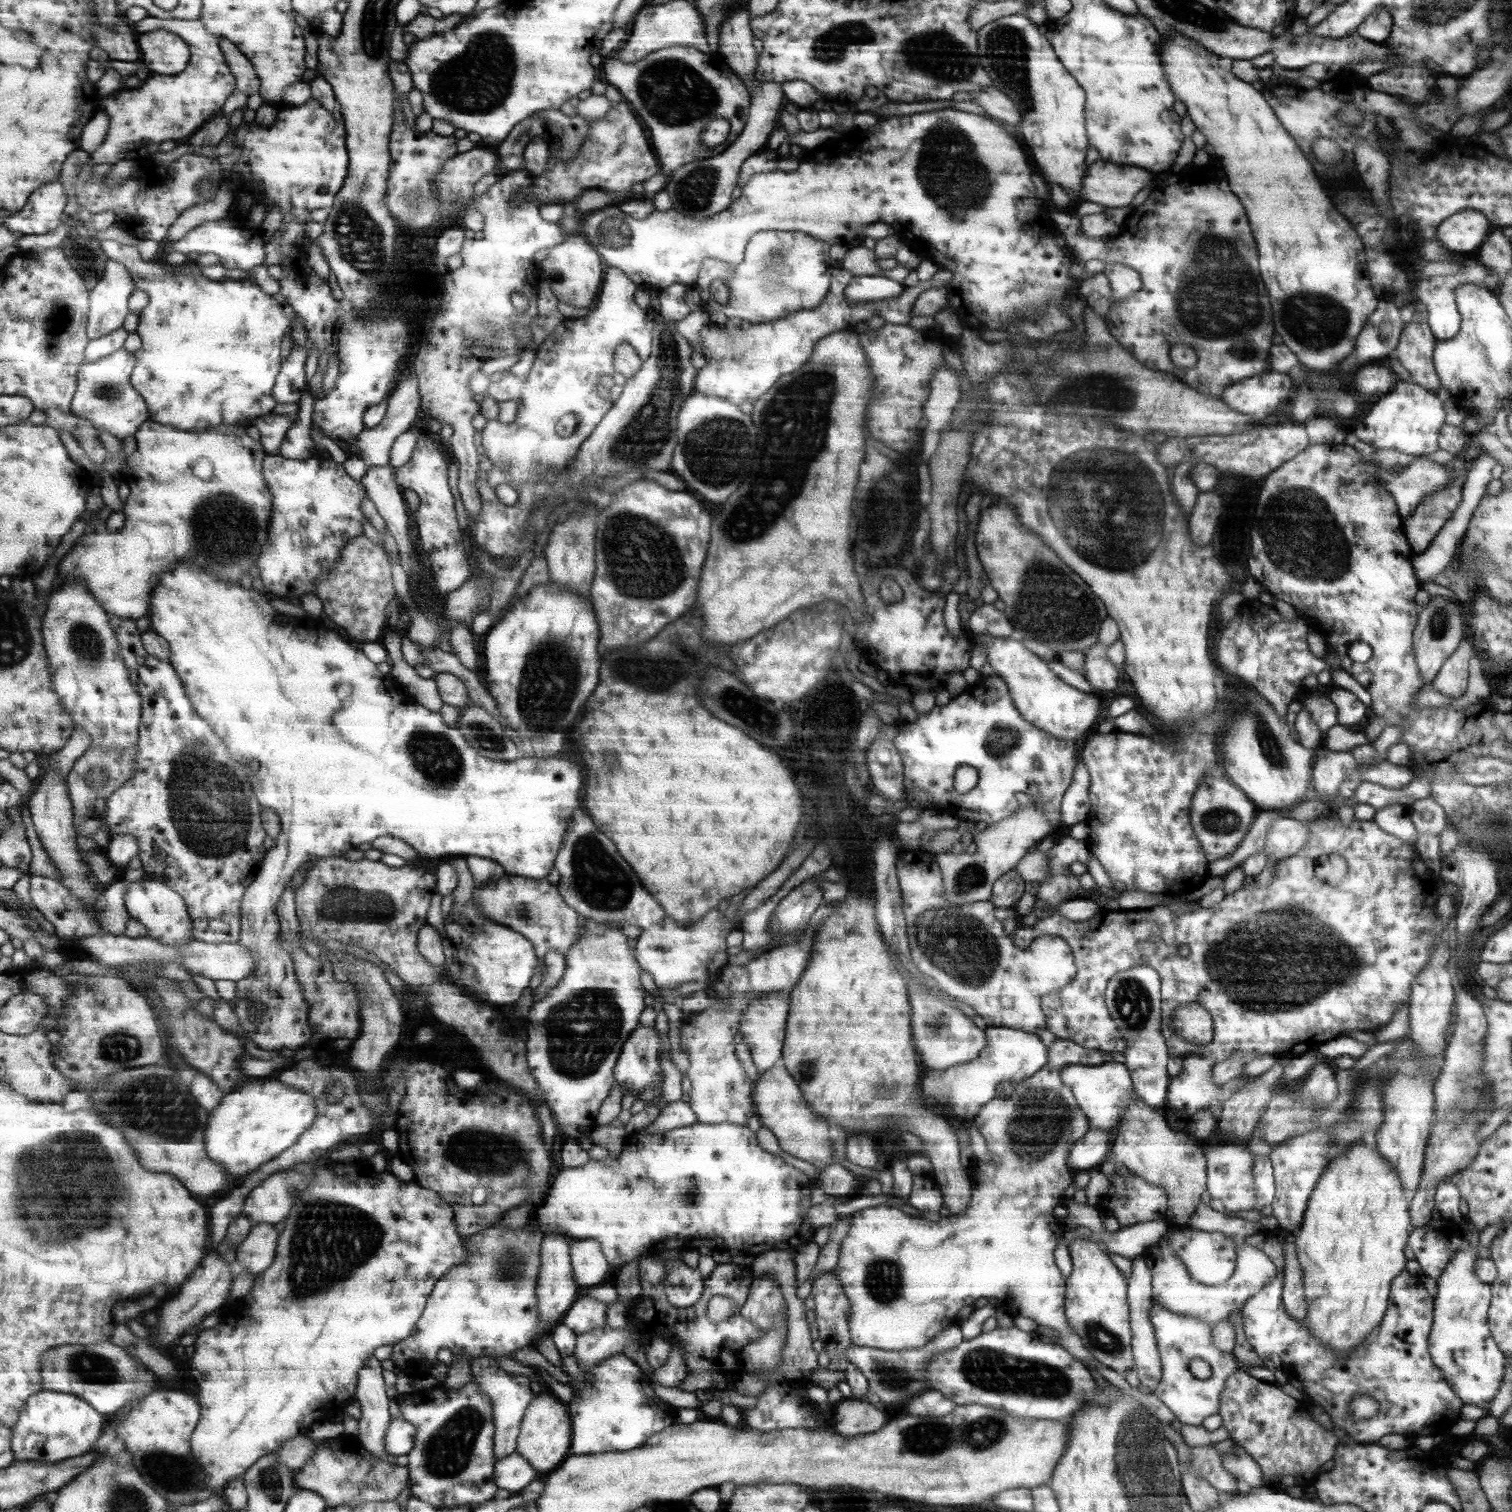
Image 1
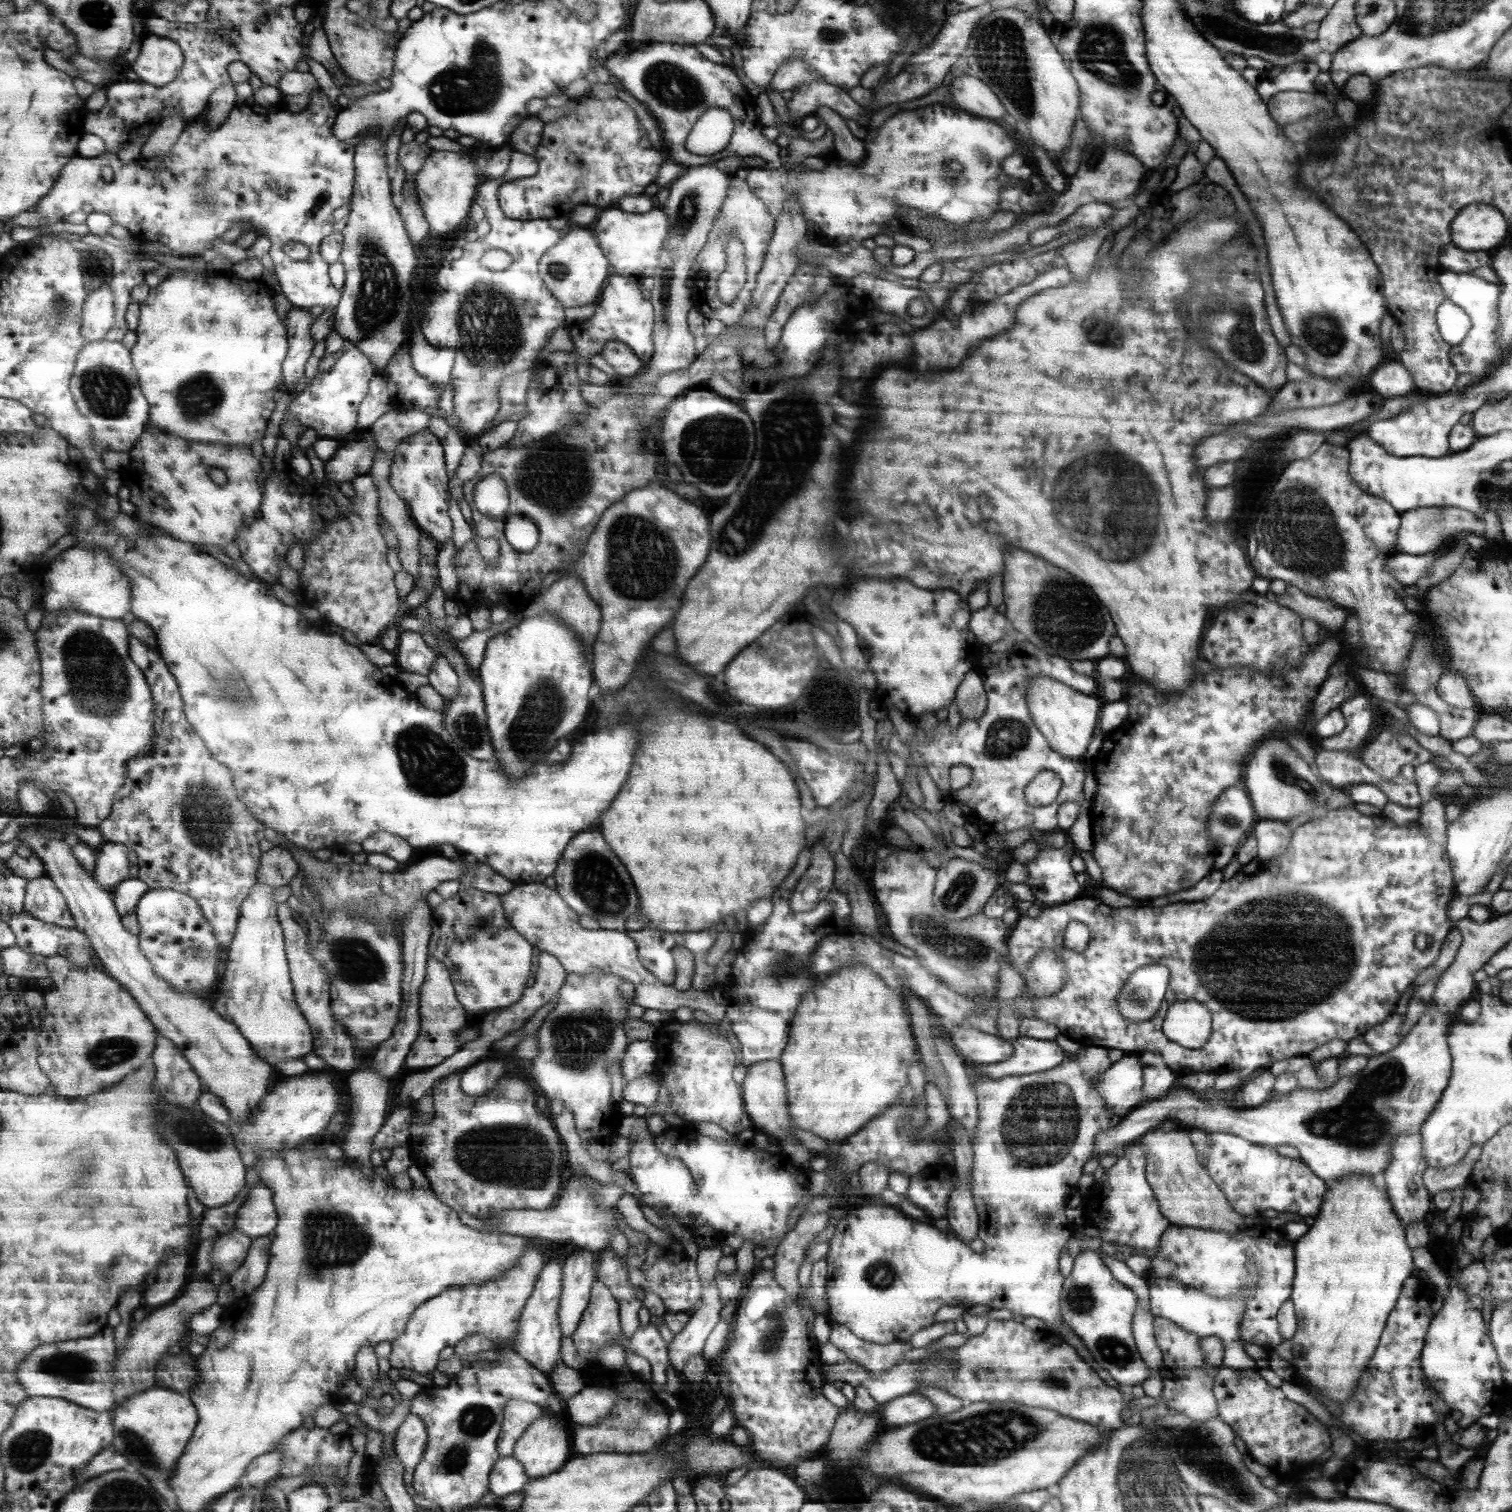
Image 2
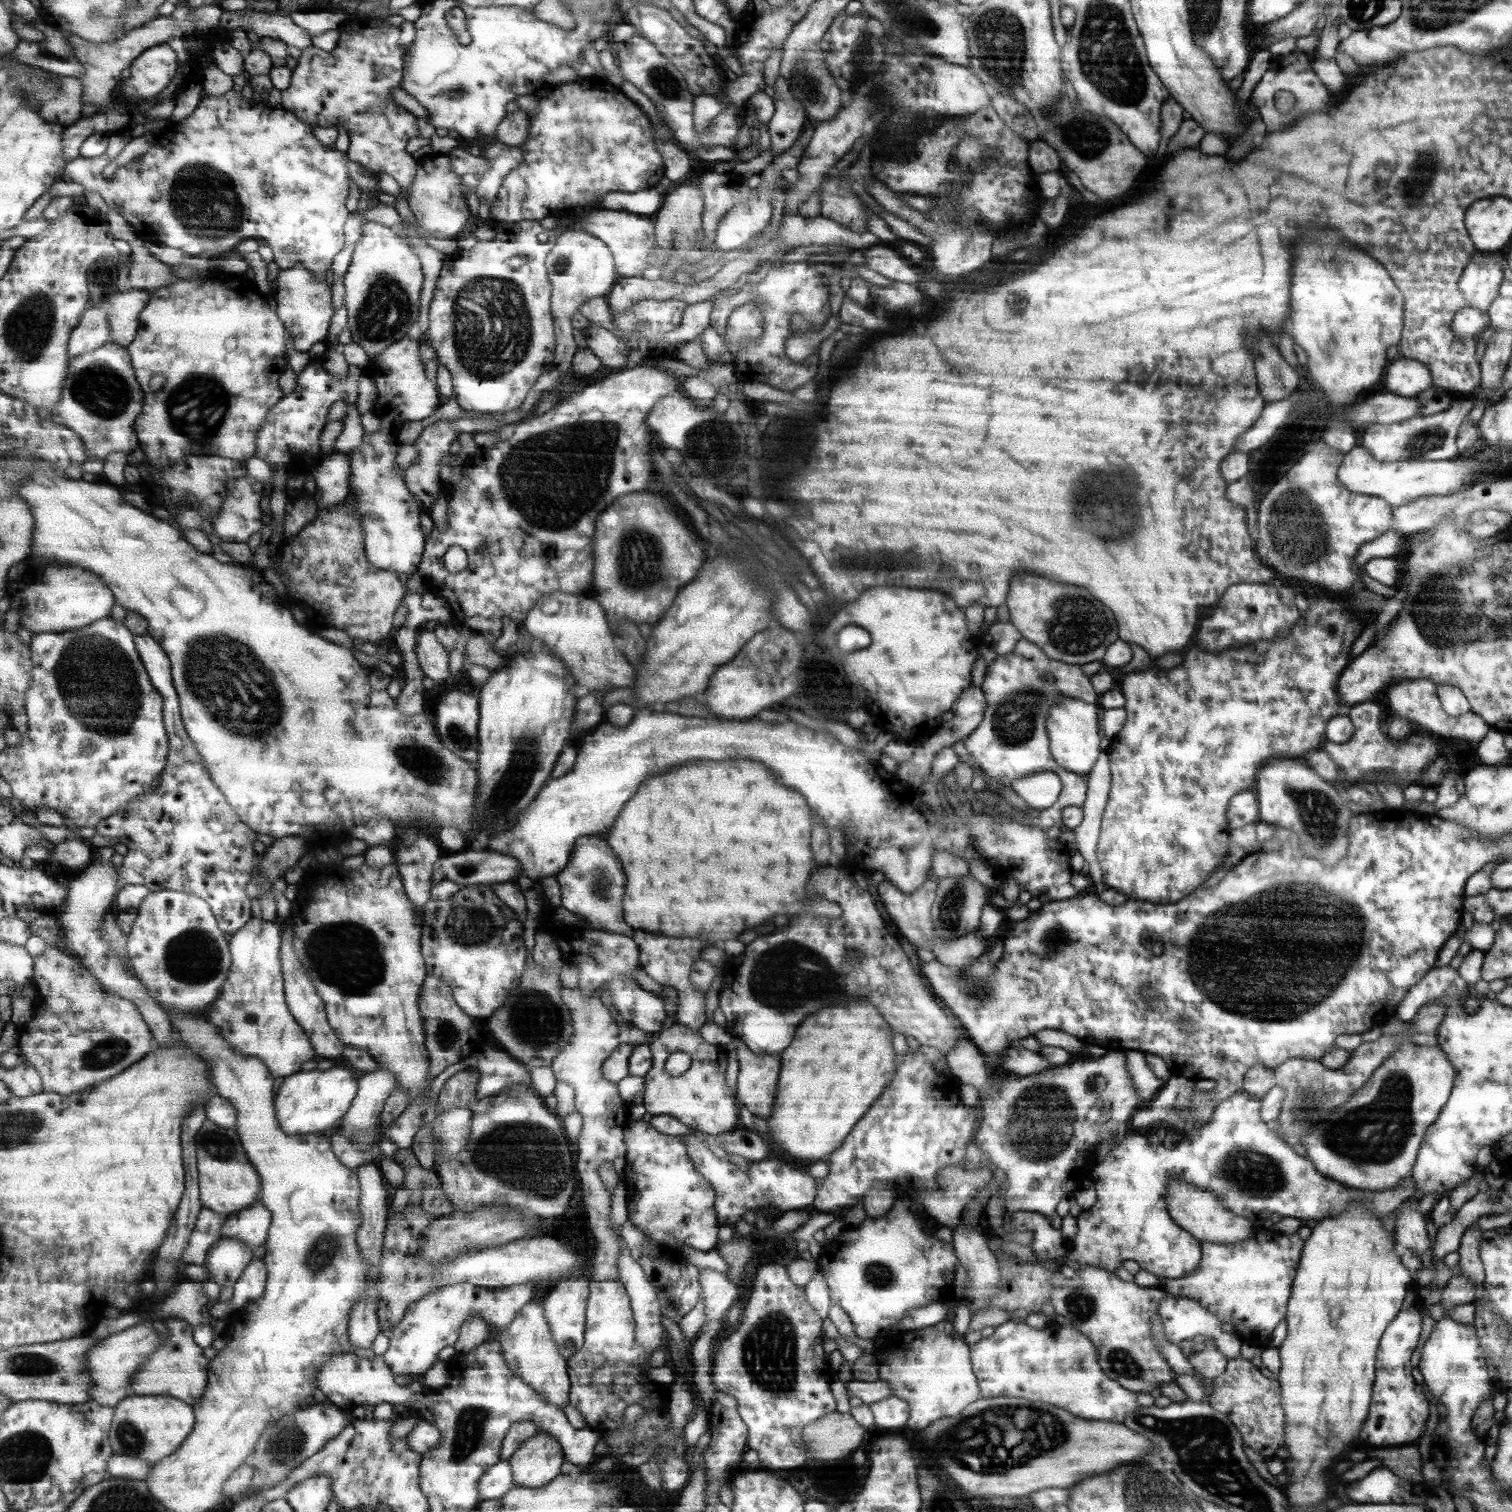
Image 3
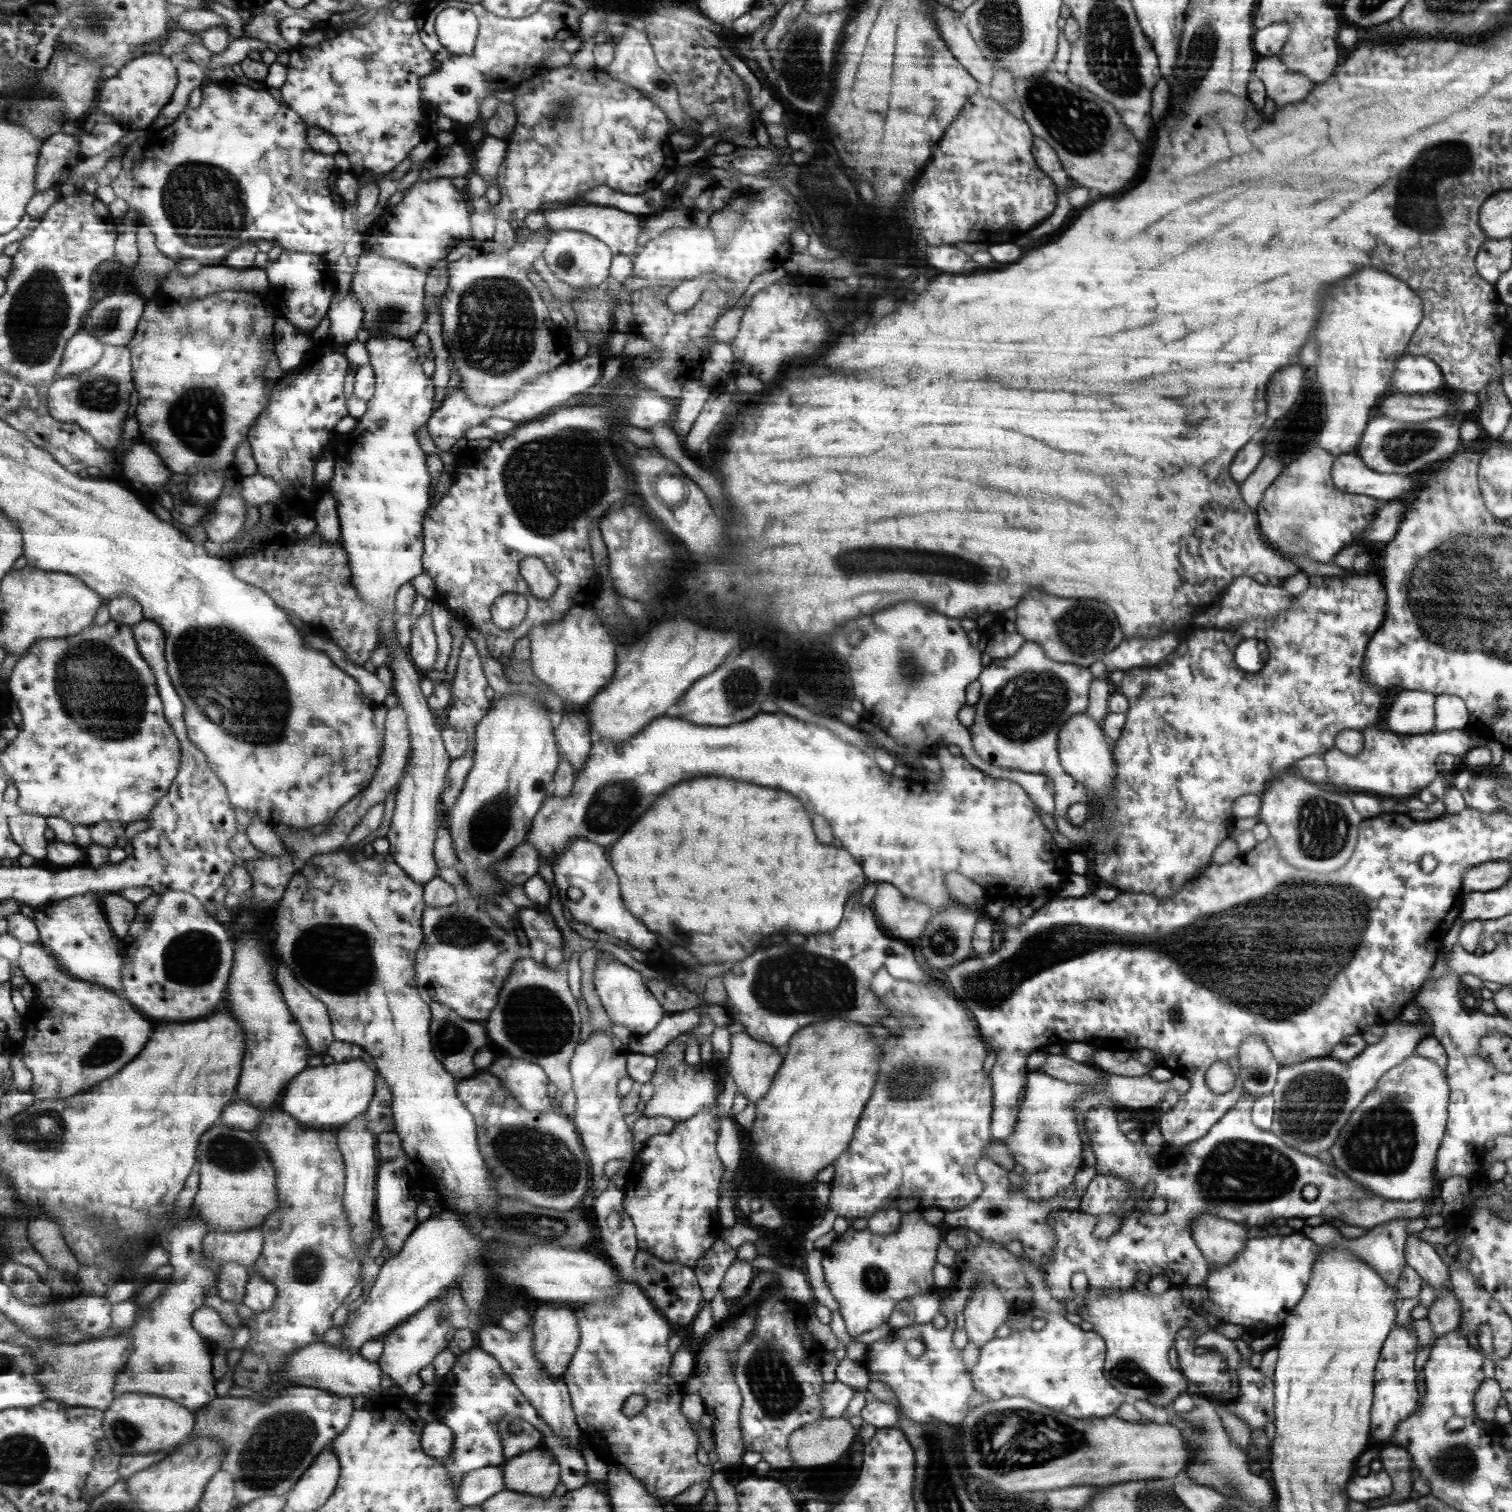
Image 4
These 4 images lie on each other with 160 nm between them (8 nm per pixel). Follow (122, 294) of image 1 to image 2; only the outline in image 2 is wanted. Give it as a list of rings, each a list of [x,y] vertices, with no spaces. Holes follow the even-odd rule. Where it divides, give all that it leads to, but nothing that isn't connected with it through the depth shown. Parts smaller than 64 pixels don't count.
[[[112,284],[92,292],[86,300],[83,336],[88,342],[100,341],[115,324],[117,316],[116,294]]]

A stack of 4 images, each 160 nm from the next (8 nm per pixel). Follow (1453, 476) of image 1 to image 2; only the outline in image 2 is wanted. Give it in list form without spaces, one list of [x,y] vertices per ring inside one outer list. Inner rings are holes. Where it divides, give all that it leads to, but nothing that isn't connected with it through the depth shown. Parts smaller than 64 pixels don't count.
[[[1419,507],[1400,513],[1400,528],[1395,542],[1395,555],[1411,554],[1413,556],[1434,552],[1443,546],[1450,536],[1458,532],[1466,532],[1470,536],[1482,536],[1484,522],[1468,511],[1457,507]]]

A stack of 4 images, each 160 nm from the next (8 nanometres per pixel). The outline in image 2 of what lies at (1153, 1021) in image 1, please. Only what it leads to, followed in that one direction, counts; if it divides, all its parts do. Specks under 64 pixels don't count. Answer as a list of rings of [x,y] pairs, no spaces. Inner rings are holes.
[[[1140,966],[1133,970],[1119,991],[1116,1007],[1125,1022],[1145,1022],[1155,1016],[1168,981],[1166,966]],[[1141,1052],[1137,1054],[1143,1071],[1143,1082],[1141,1093],[1145,1101],[1158,1100],[1167,1095],[1173,1089],[1177,1075],[1169,1070],[1155,1052]]]

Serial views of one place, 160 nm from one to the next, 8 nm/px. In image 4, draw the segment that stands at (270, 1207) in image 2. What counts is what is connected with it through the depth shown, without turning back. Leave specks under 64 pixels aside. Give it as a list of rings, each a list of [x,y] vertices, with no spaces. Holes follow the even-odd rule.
[[[262,1226],[235,1232],[210,1231],[204,1240],[209,1260],[219,1264],[240,1262],[249,1266],[261,1256],[265,1244]]]

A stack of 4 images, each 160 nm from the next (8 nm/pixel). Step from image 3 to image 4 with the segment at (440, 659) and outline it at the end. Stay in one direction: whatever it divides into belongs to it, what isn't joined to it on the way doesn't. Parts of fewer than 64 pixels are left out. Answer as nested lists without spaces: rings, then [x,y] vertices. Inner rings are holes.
[[[420,615],[411,627],[412,641],[408,649],[414,665],[422,672],[433,670],[439,658],[439,642],[437,634],[433,630],[433,618],[431,615]]]

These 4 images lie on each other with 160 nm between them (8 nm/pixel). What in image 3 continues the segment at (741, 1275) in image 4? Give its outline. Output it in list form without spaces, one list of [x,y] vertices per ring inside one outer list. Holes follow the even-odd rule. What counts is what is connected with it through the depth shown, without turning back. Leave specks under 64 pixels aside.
[[[712,1269],[699,1270],[698,1283],[702,1300],[705,1300],[702,1327],[714,1318],[724,1317],[737,1293],[745,1290],[737,1288],[738,1284],[729,1282],[726,1274]]]

